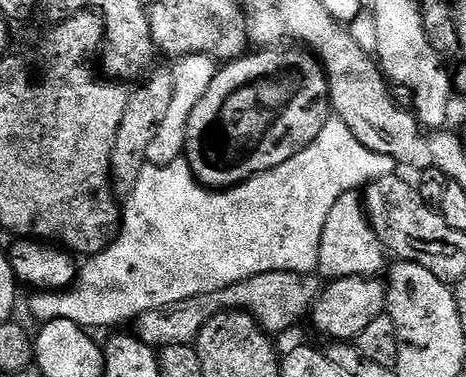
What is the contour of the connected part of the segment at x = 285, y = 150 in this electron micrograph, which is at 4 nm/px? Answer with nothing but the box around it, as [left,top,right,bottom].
[183,46,330,188]

